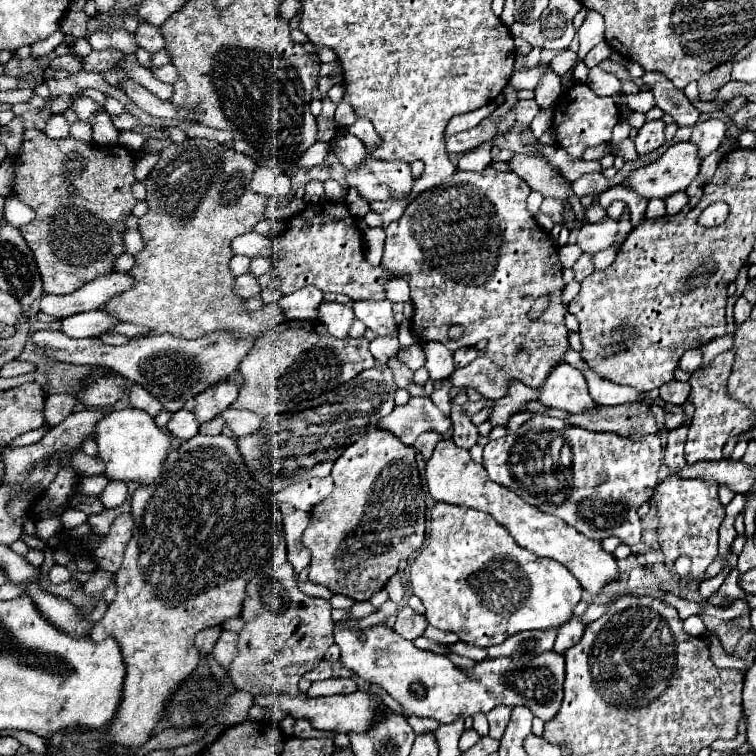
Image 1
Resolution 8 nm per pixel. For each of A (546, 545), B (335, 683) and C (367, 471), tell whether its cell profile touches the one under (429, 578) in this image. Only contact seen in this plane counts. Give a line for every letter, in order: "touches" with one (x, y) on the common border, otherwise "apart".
A: touches (514, 538)
B: apart
C: touches (422, 544)

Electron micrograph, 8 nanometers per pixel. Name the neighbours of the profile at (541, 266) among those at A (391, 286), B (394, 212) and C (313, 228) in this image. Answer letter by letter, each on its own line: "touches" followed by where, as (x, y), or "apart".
A: touches (408, 285)
B: touches (397, 218)
C: touches (388, 270)

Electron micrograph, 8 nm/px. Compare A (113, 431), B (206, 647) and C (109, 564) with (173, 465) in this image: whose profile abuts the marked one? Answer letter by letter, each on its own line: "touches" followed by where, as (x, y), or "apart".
A: touches (159, 474)
B: touches (196, 635)
C: touches (128, 542)

